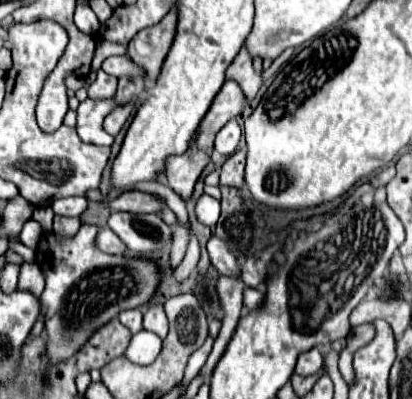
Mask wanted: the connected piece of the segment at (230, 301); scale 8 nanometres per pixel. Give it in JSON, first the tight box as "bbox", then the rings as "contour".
{"bbox":[201,275,245,379],"contour":[[[221,275],[219,281],[217,281],[217,295],[219,295],[219,301],[221,301],[221,307],[225,311],[225,317],[223,317],[223,327],[213,343],[213,351],[205,363],[205,367],[201,369],[201,375],[205,379],[211,377],[211,371],[215,369],[219,357],[223,355],[235,327],[237,327],[237,321],[239,321],[239,315],[241,315],[241,293],[245,289],[245,283],[237,277],[225,277]]]}

